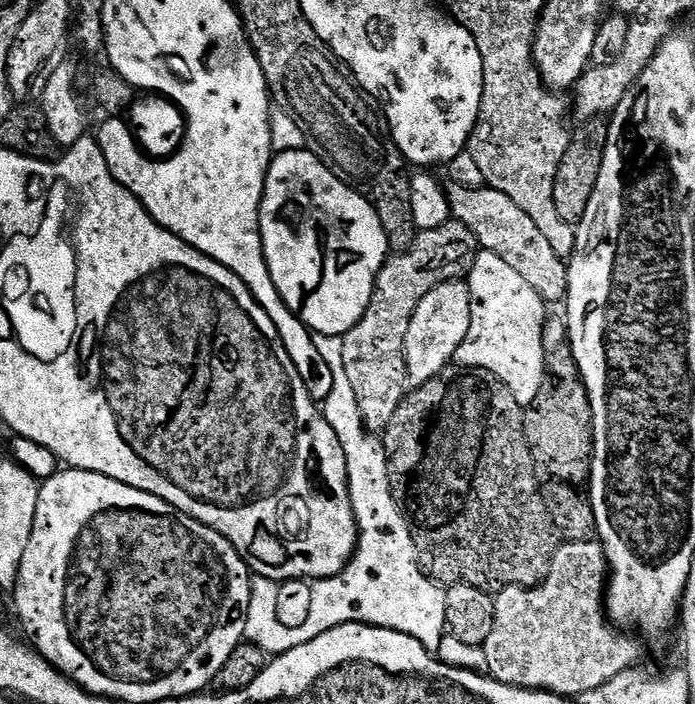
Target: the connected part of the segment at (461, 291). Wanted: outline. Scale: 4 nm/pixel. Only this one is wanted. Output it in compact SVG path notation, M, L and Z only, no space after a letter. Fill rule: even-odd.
M463 279L447 280L439 284L422 302L418 302L418 310L410 318L410 326L406 330L406 370L408 371L408 382L412 388L420 388L430 378L434 378L443 368L449 367L454 361L455 351L462 346L462 340L470 330L470 294L467 283Z

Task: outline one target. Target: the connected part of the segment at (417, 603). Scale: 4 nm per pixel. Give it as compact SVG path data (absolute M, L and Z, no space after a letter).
M315 334L312 341L314 346L318 346L318 354L322 354L322 358L326 358L326 362L330 362L330 374L334 374L334 386L328 397L322 401L322 411L326 422L330 422L334 434L338 434L338 442L346 454L350 502L356 515L360 538L356 541L356 552L352 555L352 559L338 575L315 581L312 584L310 614L307 616L306 622L302 622L302 626L282 626L282 622L278 622L280 584L277 581L256 576L252 582L250 614L246 614L244 640L260 647L265 653L278 657L283 652L294 650L306 642L320 639L322 634L335 632L336 628L343 624L373 624L378 630L410 634L410 638L422 642L426 651L436 654L448 628L446 591L422 567L416 546L412 541L412 528L408 524L408 517L404 515L404 509L397 504L392 493L383 439L379 435L369 432L364 424L362 410L358 406L358 398L354 398L354 386L350 386L350 377L346 375L346 362L342 362L344 337Z

